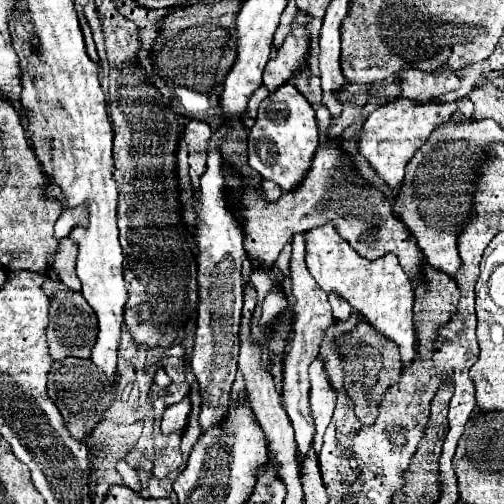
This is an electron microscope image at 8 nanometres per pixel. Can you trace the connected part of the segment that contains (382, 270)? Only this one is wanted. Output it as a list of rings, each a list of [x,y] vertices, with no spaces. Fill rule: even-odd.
[[[326,222],[324,226],[304,232],[304,240],[306,240],[306,266],[312,278],[316,280],[316,284],[326,292],[334,290],[340,296],[344,296],[350,302],[350,306],[358,314],[362,314],[378,334],[396,340],[400,348],[402,366],[412,364],[416,356],[416,340],[414,340],[414,324],[412,324],[414,290],[406,272],[398,264],[396,256],[388,254],[378,262],[364,260],[336,232],[332,222]]]

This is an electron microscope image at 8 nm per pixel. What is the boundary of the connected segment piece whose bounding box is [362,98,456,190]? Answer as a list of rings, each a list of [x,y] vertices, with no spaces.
[[[396,98],[388,104],[376,108],[366,124],[364,124],[364,140],[362,140],[362,156],[370,162],[372,170],[384,180],[388,188],[398,188],[404,178],[404,166],[410,156],[428,140],[430,132],[440,124],[446,122],[456,112],[456,102],[426,102],[426,104],[412,104],[410,100]]]

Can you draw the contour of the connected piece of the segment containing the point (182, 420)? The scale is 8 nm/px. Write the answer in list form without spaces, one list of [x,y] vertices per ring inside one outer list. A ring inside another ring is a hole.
[[[184,398],[178,404],[170,404],[166,406],[164,414],[162,414],[162,424],[160,430],[162,434],[172,434],[172,432],[182,432],[186,428],[186,420],[190,414],[190,400]]]

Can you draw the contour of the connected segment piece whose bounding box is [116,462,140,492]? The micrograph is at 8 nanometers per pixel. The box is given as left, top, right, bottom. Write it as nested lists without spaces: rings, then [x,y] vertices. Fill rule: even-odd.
[[[120,462],[120,464],[116,466],[116,470],[120,472],[120,476],[122,476],[122,480],[124,480],[124,486],[132,488],[134,492],[140,492],[140,478],[138,478],[138,472],[136,472],[134,468],[130,468],[126,462]]]

